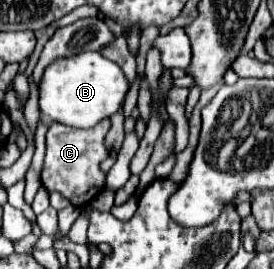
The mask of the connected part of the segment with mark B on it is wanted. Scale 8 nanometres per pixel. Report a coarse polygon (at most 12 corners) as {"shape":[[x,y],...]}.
{"shape":[[84,51],[38,83],[42,117],[90,129],[120,109],[128,81]]}

